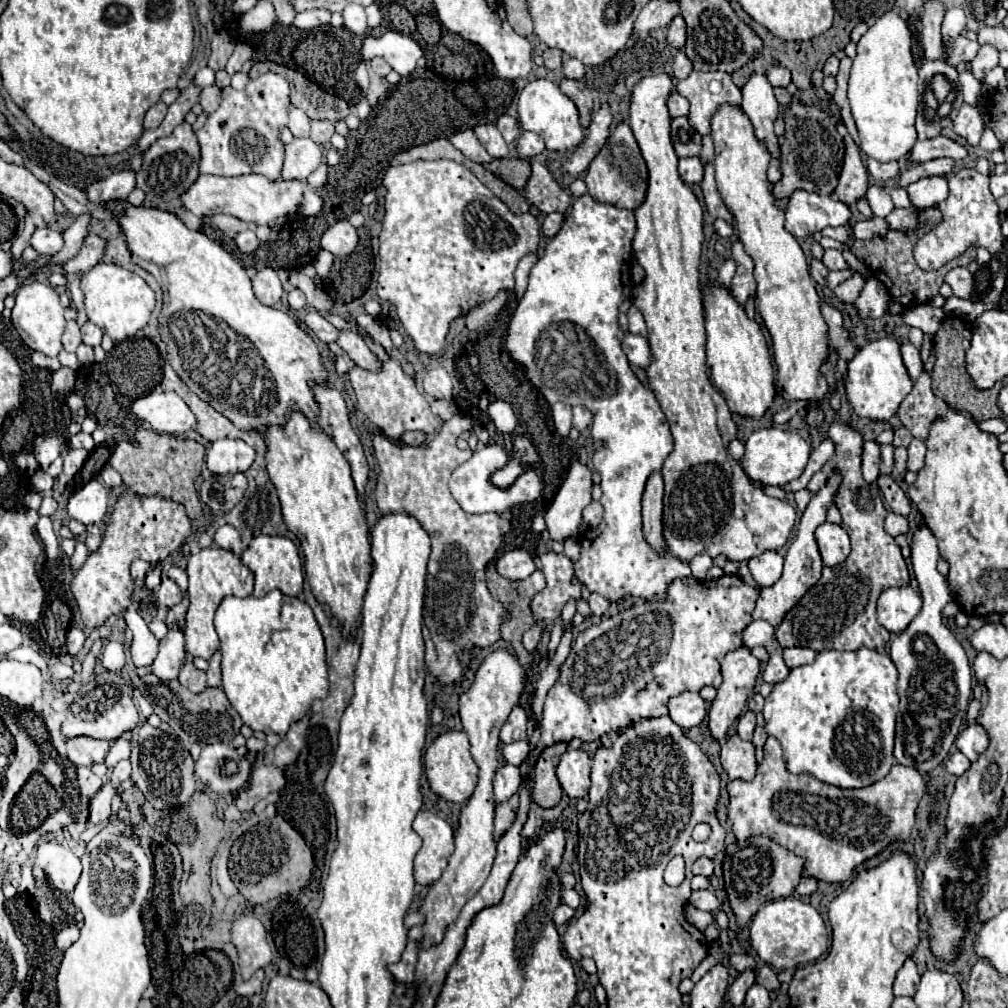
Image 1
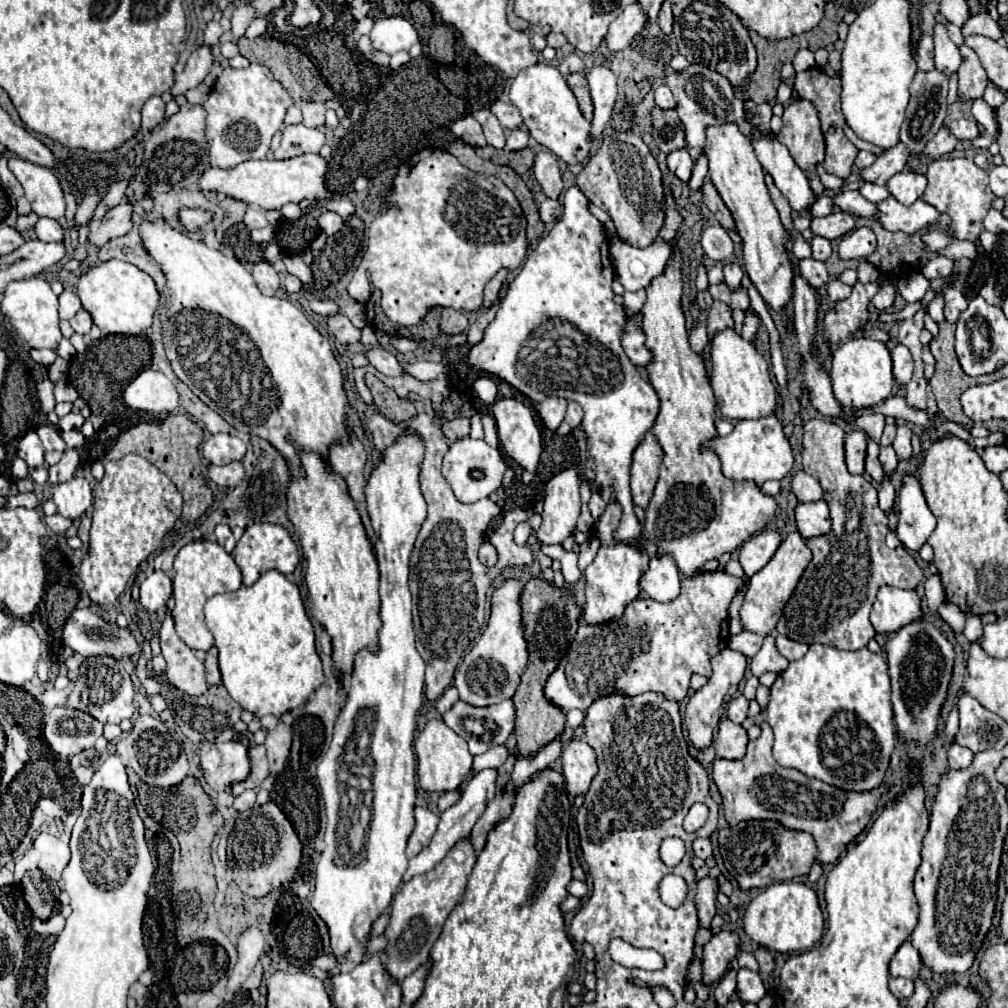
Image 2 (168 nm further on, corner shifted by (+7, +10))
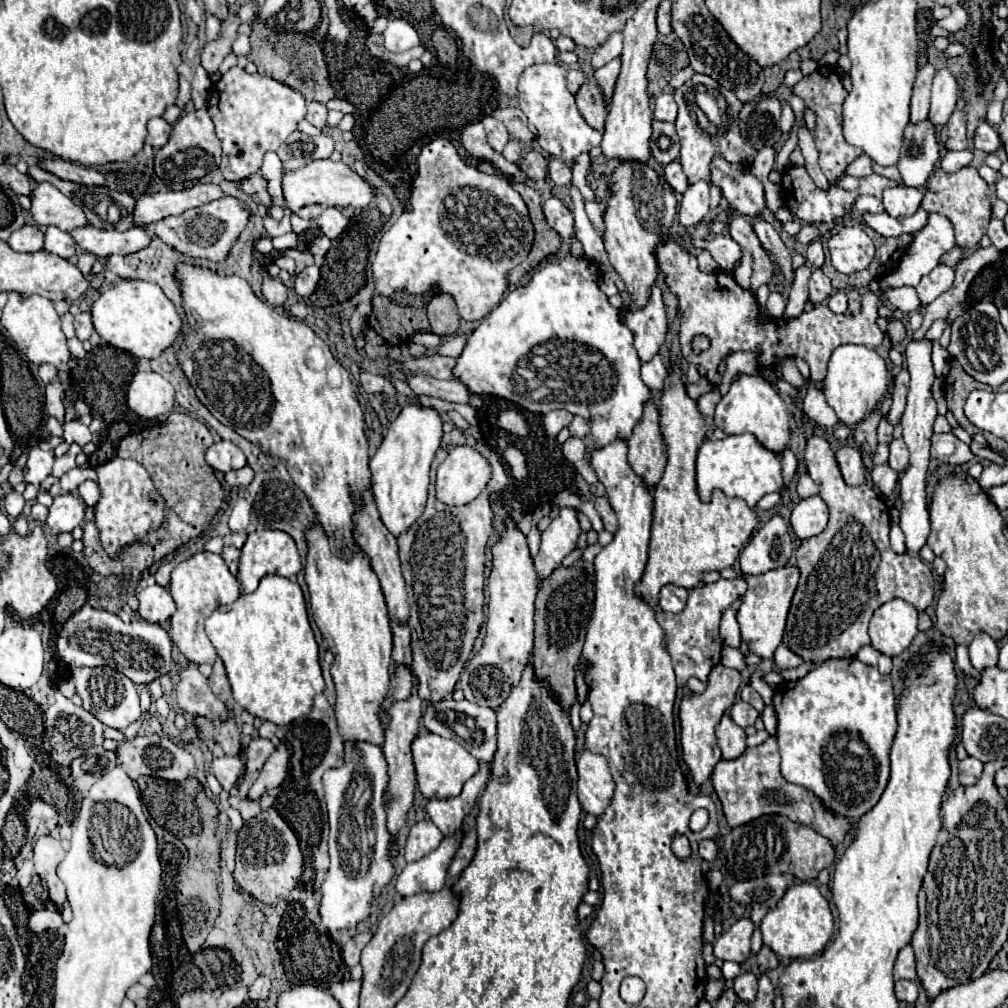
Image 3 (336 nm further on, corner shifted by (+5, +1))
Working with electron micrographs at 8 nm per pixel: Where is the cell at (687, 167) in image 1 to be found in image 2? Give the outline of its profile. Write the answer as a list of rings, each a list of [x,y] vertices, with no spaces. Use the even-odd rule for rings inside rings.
[[[678,149],[678,151],[672,151],[668,155],[668,169],[682,181],[688,181],[690,179],[690,173],[692,173],[692,159],[688,155],[686,149]]]

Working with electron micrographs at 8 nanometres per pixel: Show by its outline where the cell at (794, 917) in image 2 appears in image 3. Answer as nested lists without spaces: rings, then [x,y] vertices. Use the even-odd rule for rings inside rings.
[[[796,882],[786,894],[778,900],[776,908],[768,910],[760,924],[764,946],[772,948],[776,956],[782,958],[810,958],[818,954],[834,932],[834,916],[826,898],[812,882]]]

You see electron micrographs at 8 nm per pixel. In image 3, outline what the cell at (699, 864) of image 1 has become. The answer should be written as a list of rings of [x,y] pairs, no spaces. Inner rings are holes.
[[[702,840],[698,852],[700,852],[700,856],[702,856],[704,860],[712,862],[712,860],[716,858],[716,844],[714,844],[714,840]]]

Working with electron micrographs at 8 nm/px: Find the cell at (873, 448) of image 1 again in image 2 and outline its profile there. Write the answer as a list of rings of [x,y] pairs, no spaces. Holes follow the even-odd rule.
[[[854,429],[844,439],[844,451],[846,451],[846,465],[852,475],[864,473],[864,457],[866,457],[866,435],[860,429]]]

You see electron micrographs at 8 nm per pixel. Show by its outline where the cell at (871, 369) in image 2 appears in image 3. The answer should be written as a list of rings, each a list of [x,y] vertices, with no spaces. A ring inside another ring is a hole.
[[[846,344],[838,346],[828,362],[828,374],[824,378],[824,396],[826,402],[836,410],[836,416],[842,424],[858,424],[864,416],[872,414],[880,400],[888,394],[890,386],[890,372],[886,362],[870,348]]]

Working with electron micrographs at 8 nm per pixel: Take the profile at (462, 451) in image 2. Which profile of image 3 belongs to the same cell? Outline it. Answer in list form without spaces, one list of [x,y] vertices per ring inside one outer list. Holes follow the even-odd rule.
[[[456,446],[438,468],[436,496],[442,504],[470,504],[488,486],[490,462],[470,446]]]

